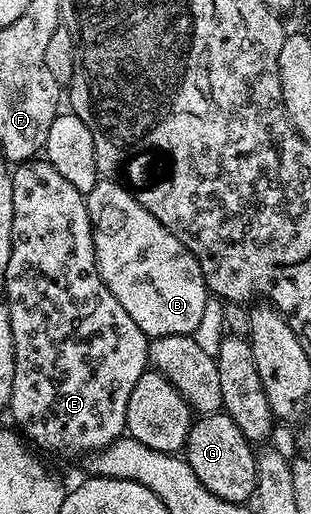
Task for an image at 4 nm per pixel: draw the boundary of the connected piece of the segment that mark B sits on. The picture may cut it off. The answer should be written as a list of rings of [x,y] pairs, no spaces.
[[[99,180],[91,191],[85,194],[87,211],[91,217],[91,231],[93,232],[93,244],[95,245],[95,259],[101,280],[117,296],[117,304],[129,312],[133,324],[141,328],[141,332],[147,334],[148,339],[165,336],[177,336],[178,334],[194,335],[195,329],[203,322],[207,314],[207,298],[209,291],[205,284],[205,276],[197,264],[197,260],[157,220],[148,210],[141,208],[137,200],[127,190],[127,187],[115,180]]]

